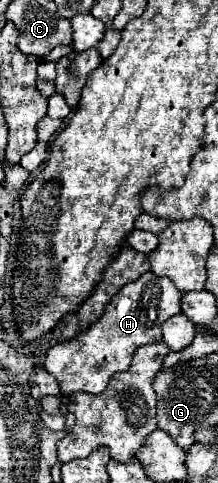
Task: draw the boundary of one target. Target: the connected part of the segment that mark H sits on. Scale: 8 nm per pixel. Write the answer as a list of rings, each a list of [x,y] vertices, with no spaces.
[[[151,271],[143,273],[137,281],[127,283],[117,295],[111,297],[103,317],[95,325],[71,341],[53,345],[47,353],[45,369],[57,379],[63,395],[77,391],[103,393],[113,373],[127,371],[131,367],[135,349],[147,343],[163,341],[161,325],[169,317],[181,313],[181,297],[181,291],[177,291],[171,279],[157,277]]]

